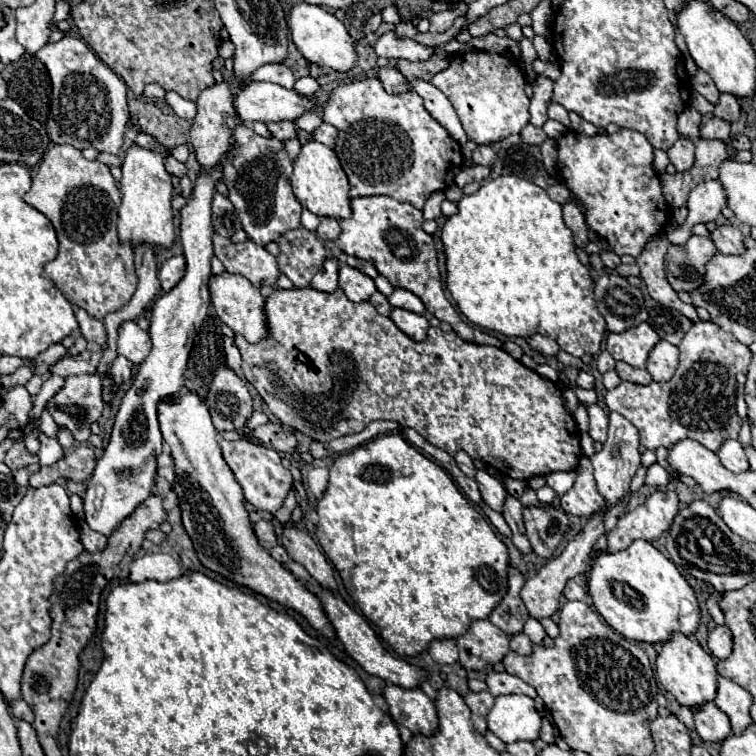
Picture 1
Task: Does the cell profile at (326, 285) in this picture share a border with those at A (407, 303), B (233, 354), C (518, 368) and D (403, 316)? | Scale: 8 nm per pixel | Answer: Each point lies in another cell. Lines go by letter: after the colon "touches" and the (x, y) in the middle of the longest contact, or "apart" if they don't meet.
A: apart
B: apart
C: touches (323, 290)
D: apart

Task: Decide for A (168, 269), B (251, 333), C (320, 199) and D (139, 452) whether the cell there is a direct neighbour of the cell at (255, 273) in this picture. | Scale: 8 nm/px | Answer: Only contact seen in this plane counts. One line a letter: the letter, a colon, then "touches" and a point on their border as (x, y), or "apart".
A: apart
B: touches (243, 276)
C: apart
D: touches (212, 244)

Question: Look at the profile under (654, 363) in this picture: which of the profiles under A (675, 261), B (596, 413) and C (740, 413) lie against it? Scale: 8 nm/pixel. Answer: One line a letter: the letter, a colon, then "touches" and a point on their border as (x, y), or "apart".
A: apart
B: apart
C: touches (674, 371)

